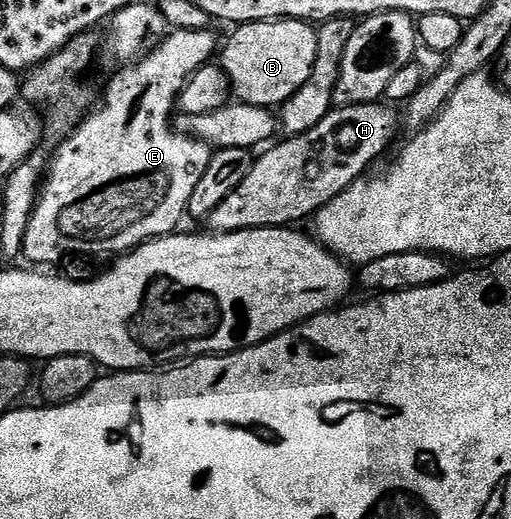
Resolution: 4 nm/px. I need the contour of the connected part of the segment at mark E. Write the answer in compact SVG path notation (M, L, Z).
M173 29L165 34L143 57L120 68L120 71L113 76L112 83L108 86L108 91L104 94L104 107L101 110L99 108L93 109L85 117L84 121L61 141L64 143L57 148L56 155L53 158L51 155L50 165L47 167L46 177L42 182L40 196L36 199L36 207L30 216L30 224L26 228L23 257L32 261L29 263L44 264L40 262L50 261L55 256L56 249L73 250L76 254L112 254L111 256L119 256L129 250L135 250L137 246L142 245L143 242L148 242L152 238L163 238L165 234L173 233L179 227L176 225L182 220L185 221L188 205L190 204L190 196L194 196L194 188L198 184L198 180L202 180L202 172L206 172L214 150L213 147L207 146L205 142L200 142L198 139L182 134L175 129L172 109L174 111L177 109L180 94L183 92L185 84L188 83L189 76L198 68L207 66L213 61L214 55L218 50L218 42L216 46L216 38L212 33L211 29Z

